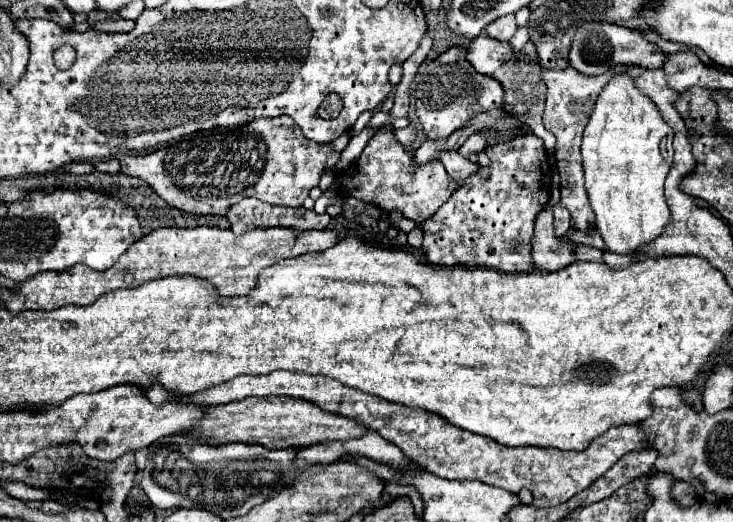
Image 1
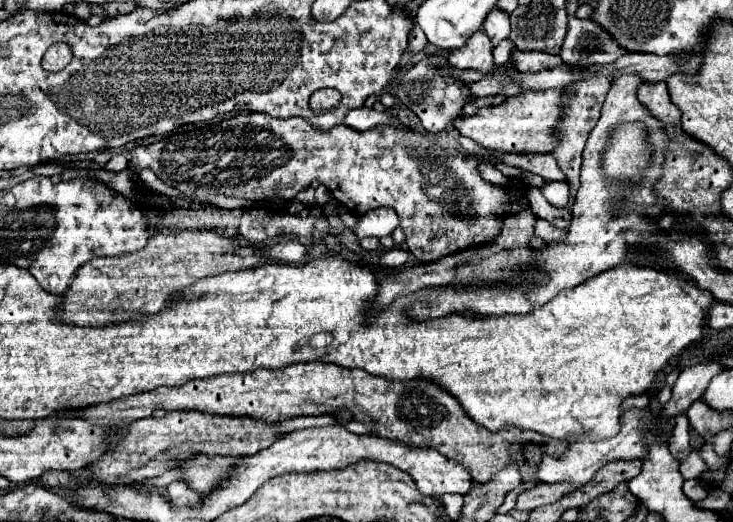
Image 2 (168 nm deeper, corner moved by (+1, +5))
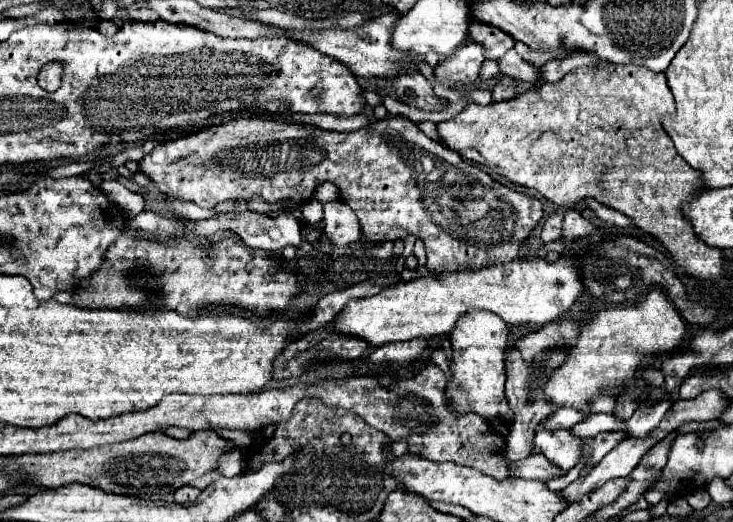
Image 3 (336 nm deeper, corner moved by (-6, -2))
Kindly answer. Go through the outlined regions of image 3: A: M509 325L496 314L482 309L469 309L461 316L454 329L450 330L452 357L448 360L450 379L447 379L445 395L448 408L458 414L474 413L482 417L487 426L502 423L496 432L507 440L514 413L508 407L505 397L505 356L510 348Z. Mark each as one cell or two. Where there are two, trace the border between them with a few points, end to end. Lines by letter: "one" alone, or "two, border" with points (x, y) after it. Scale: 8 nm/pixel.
A: one

